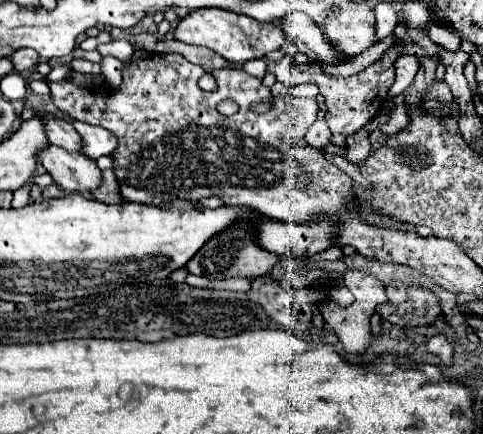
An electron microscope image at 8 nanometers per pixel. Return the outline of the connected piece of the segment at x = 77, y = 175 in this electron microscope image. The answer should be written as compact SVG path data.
M47 144L47 148L39 150L39 158L47 174L51 174L53 182L59 184L65 192L79 192L87 194L95 190L101 182L101 170L97 168L95 160L59 148L55 144Z

